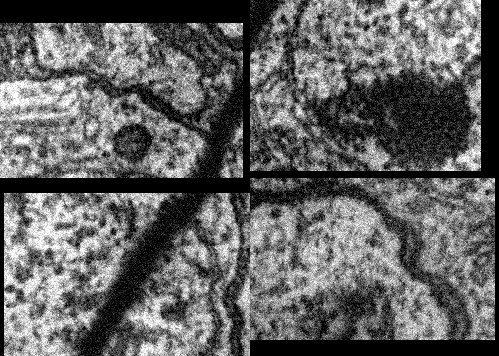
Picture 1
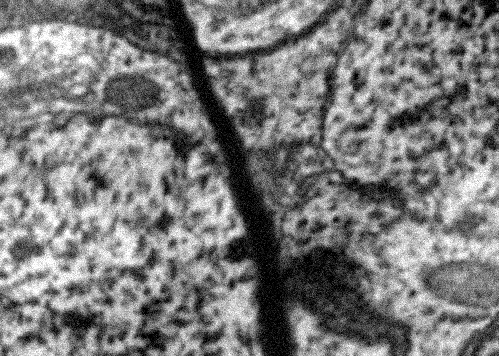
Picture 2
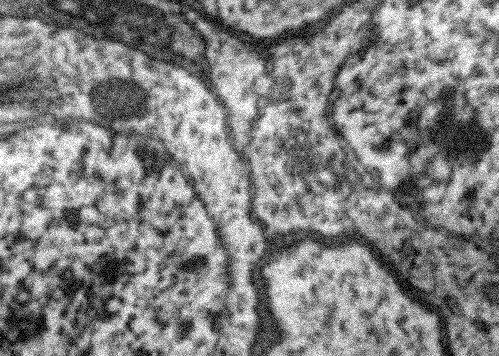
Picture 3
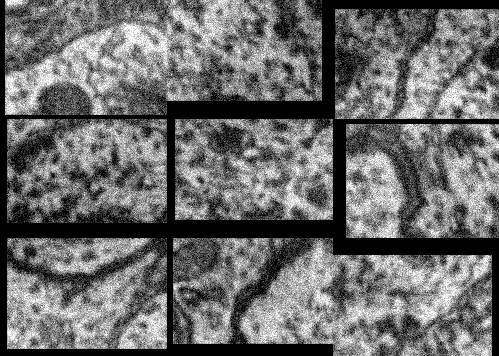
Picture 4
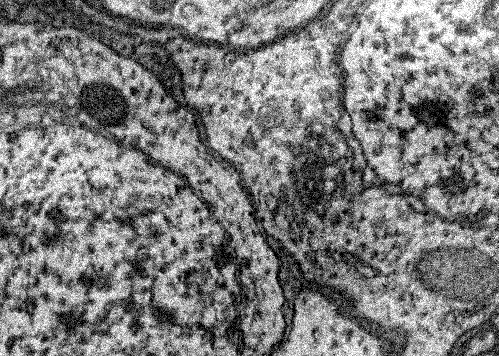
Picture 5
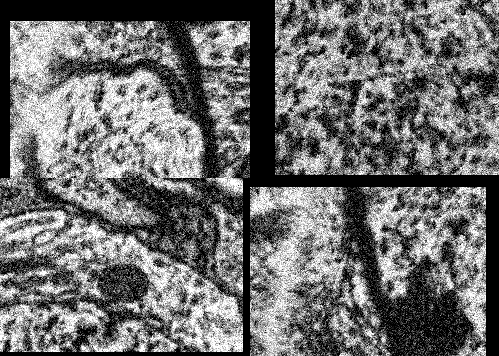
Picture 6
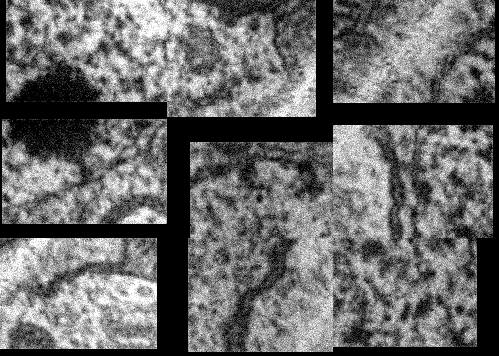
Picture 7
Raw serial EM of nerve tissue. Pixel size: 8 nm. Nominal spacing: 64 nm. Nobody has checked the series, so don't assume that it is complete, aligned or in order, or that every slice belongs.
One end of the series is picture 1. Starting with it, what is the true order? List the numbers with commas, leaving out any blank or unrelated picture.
1, 7, 6, 3, 4, 2, 5

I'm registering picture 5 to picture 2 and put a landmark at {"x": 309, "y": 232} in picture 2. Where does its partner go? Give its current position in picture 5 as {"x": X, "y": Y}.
{"x": 353, "y": 237}

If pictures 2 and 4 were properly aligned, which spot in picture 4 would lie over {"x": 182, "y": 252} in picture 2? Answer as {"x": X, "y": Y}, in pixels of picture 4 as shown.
{"x": 498, "y": 129}

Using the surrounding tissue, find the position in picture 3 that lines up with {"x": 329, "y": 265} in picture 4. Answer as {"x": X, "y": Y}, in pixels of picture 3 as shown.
{"x": 343, "y": 276}

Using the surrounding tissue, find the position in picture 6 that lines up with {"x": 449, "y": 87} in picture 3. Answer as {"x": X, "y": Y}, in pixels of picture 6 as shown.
{"x": 413, "y": 269}

